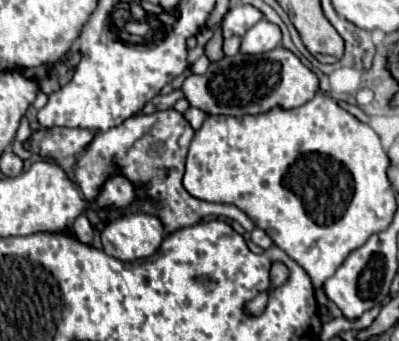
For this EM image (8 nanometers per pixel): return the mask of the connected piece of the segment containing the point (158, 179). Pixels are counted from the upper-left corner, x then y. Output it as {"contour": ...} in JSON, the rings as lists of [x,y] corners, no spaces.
{"contour":[[[174,109],[156,111],[152,115],[140,113],[140,115],[128,117],[118,127],[98,133],[92,139],[86,151],[72,165],[74,181],[78,183],[84,199],[90,203],[96,203],[106,179],[110,179],[112,175],[126,175],[126,179],[130,179],[134,187],[144,191],[142,199],[134,199],[130,209],[134,213],[156,215],[162,221],[166,233],[174,233],[178,229],[196,225],[208,215],[230,217],[238,221],[246,231],[252,231],[256,225],[236,207],[218,205],[218,203],[202,203],[200,199],[194,199],[192,195],[184,191],[182,167],[184,167],[184,159],[186,159],[186,151],[188,151],[192,135],[194,135],[194,129],[190,127],[190,123],[184,119],[182,113]]]}

